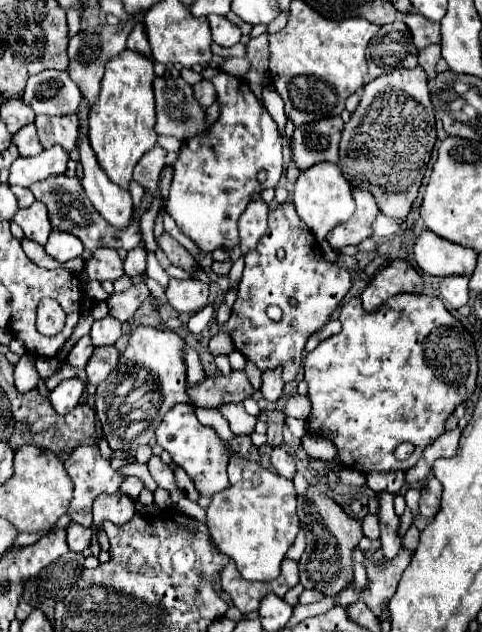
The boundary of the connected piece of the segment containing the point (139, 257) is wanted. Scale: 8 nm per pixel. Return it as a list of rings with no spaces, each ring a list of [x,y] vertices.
[[[143,247],[131,249],[125,257],[125,273],[129,277],[137,277],[145,273],[145,261],[147,261],[147,253],[143,251]]]

